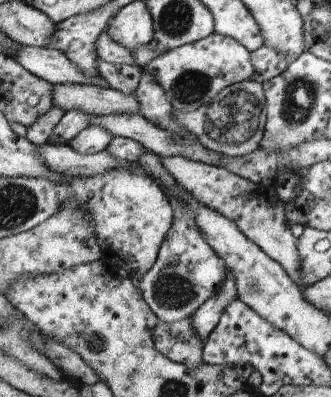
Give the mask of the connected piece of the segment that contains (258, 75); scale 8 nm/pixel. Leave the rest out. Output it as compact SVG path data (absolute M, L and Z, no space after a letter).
M266 45L251 53L251 63L255 70L251 80L260 84L280 76L289 67L289 60L283 52Z

